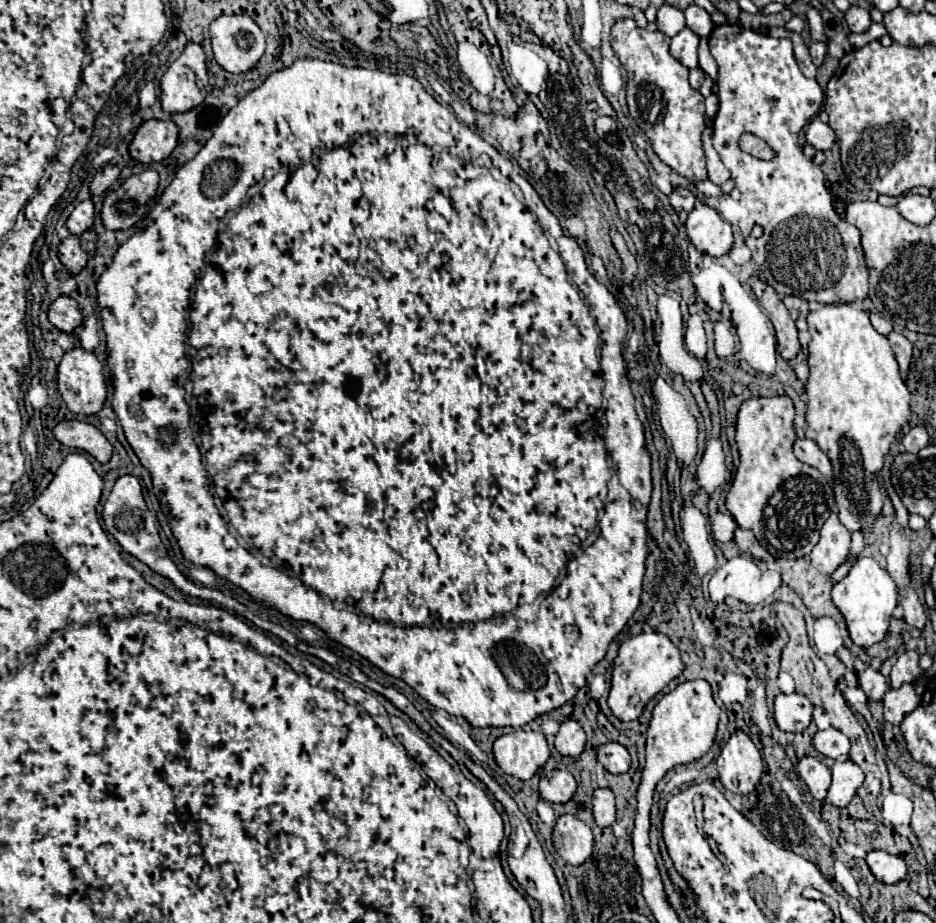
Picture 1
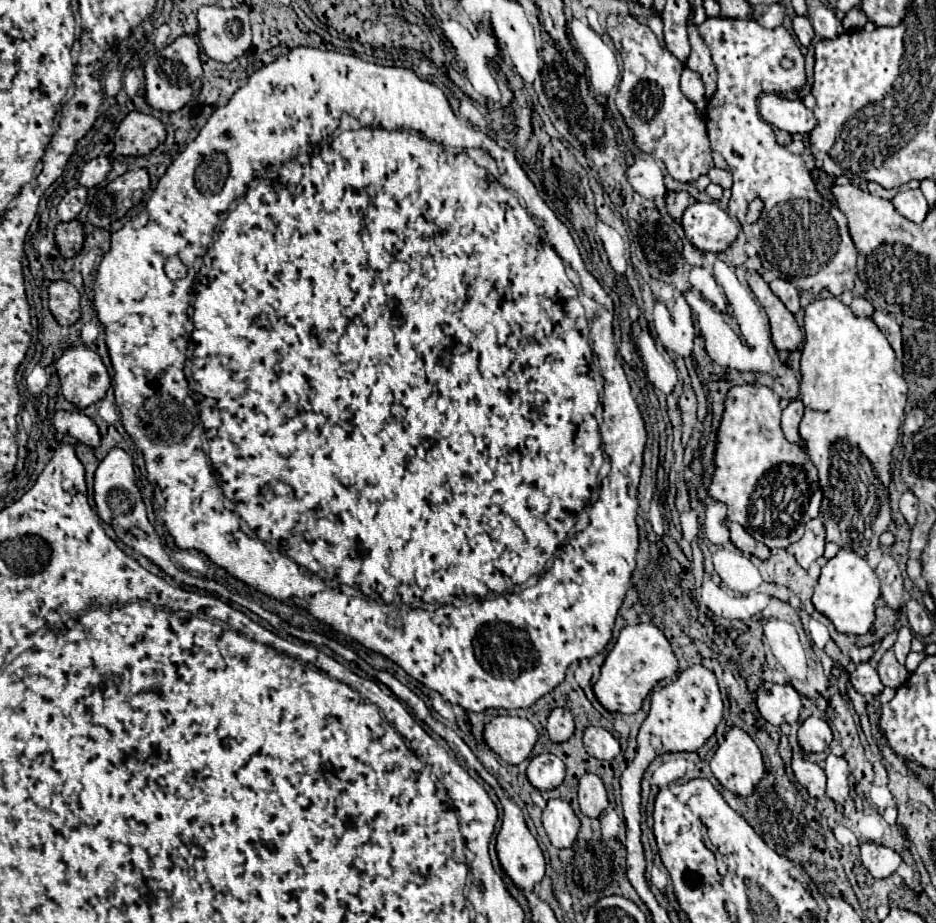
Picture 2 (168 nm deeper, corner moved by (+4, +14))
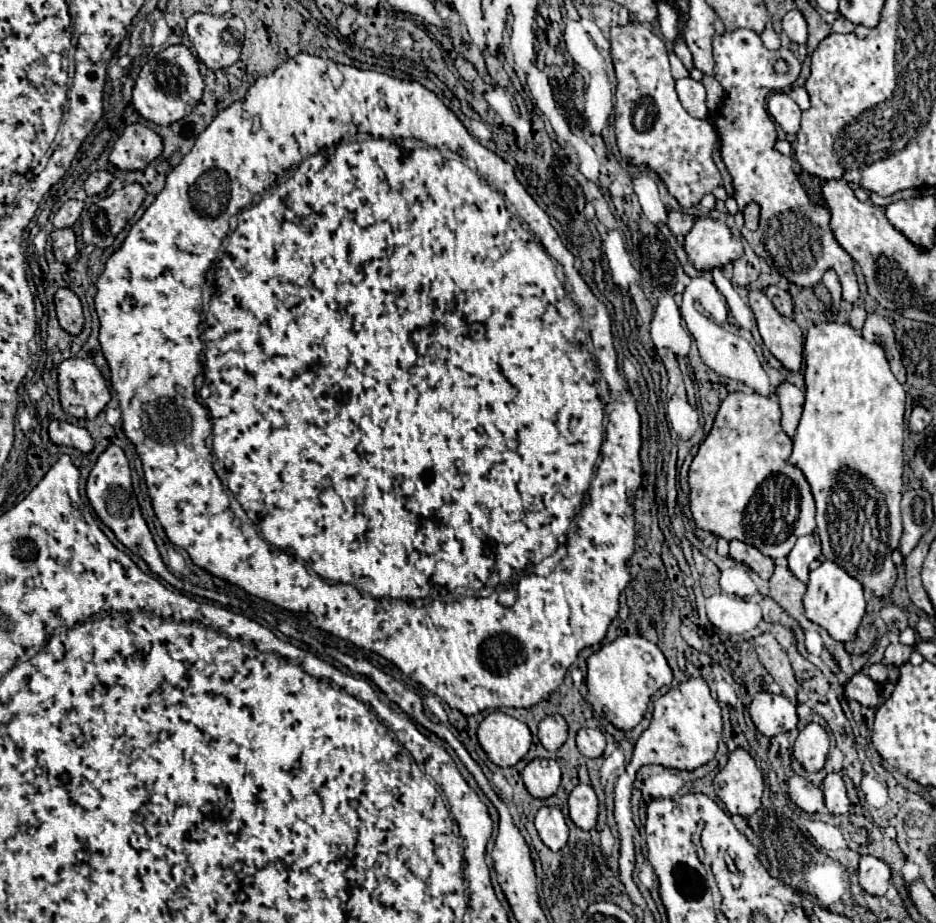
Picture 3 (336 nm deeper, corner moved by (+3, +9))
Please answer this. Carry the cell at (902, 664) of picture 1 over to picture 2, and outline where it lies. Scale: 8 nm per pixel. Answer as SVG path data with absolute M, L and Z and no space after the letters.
M888 650L880 664L878 664L878 674L880 674L880 680L884 686L892 686L892 688L898 688L902 686L902 682L906 682L906 678L910 676L910 672L898 664L896 656L892 650Z

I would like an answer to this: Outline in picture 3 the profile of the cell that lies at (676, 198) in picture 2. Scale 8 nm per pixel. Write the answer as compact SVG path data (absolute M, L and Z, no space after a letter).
M671 211L671 213L669 213L669 219L667 219L667 227L671 229L671 233L675 235L675 239L677 239L679 243L683 243L683 237L691 231L693 223L695 223L695 217L685 215L685 213L681 213L681 211Z

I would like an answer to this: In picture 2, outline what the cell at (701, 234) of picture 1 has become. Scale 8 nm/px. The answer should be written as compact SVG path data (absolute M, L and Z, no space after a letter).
M692 202L684 210L682 228L702 252L724 252L738 234L738 226L716 202Z

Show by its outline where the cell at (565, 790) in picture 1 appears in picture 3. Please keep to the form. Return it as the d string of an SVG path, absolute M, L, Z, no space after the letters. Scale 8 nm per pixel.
M533 759L521 773L527 791L537 799L551 797L561 783L561 769L553 759Z

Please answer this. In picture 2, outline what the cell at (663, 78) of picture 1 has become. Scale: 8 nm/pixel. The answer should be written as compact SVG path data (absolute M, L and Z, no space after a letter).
M612 14L608 18L606 30L624 62L616 106L622 112L626 124L634 130L638 150L660 158L672 178L682 182L698 180L698 176L706 174L714 162L706 126L698 118L694 102L690 102L680 88L680 74L684 64L660 46L656 34L646 24L640 24L630 14Z

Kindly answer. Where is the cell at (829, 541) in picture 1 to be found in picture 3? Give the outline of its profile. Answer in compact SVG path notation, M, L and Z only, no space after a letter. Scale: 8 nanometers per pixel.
M817 533L813 535L805 535L799 537L795 547L791 549L791 553L787 555L789 561L789 571L803 583L807 583L809 579L809 563L815 561L821 555L821 543Z

